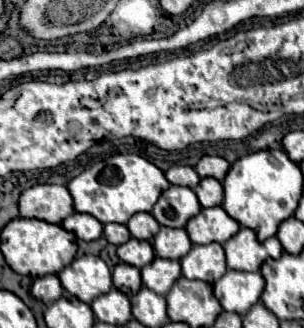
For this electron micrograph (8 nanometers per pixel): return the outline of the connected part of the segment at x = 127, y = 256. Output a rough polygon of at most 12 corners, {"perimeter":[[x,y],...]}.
{"perimeter":[[131,238],[117,256],[135,268],[155,258],[151,242]]}

